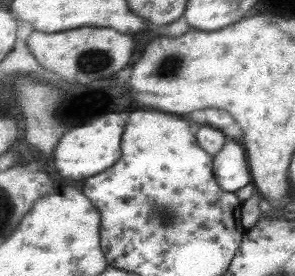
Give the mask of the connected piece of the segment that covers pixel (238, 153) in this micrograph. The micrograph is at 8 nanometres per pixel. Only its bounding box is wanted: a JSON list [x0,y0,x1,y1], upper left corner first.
[213,140,252,193]

